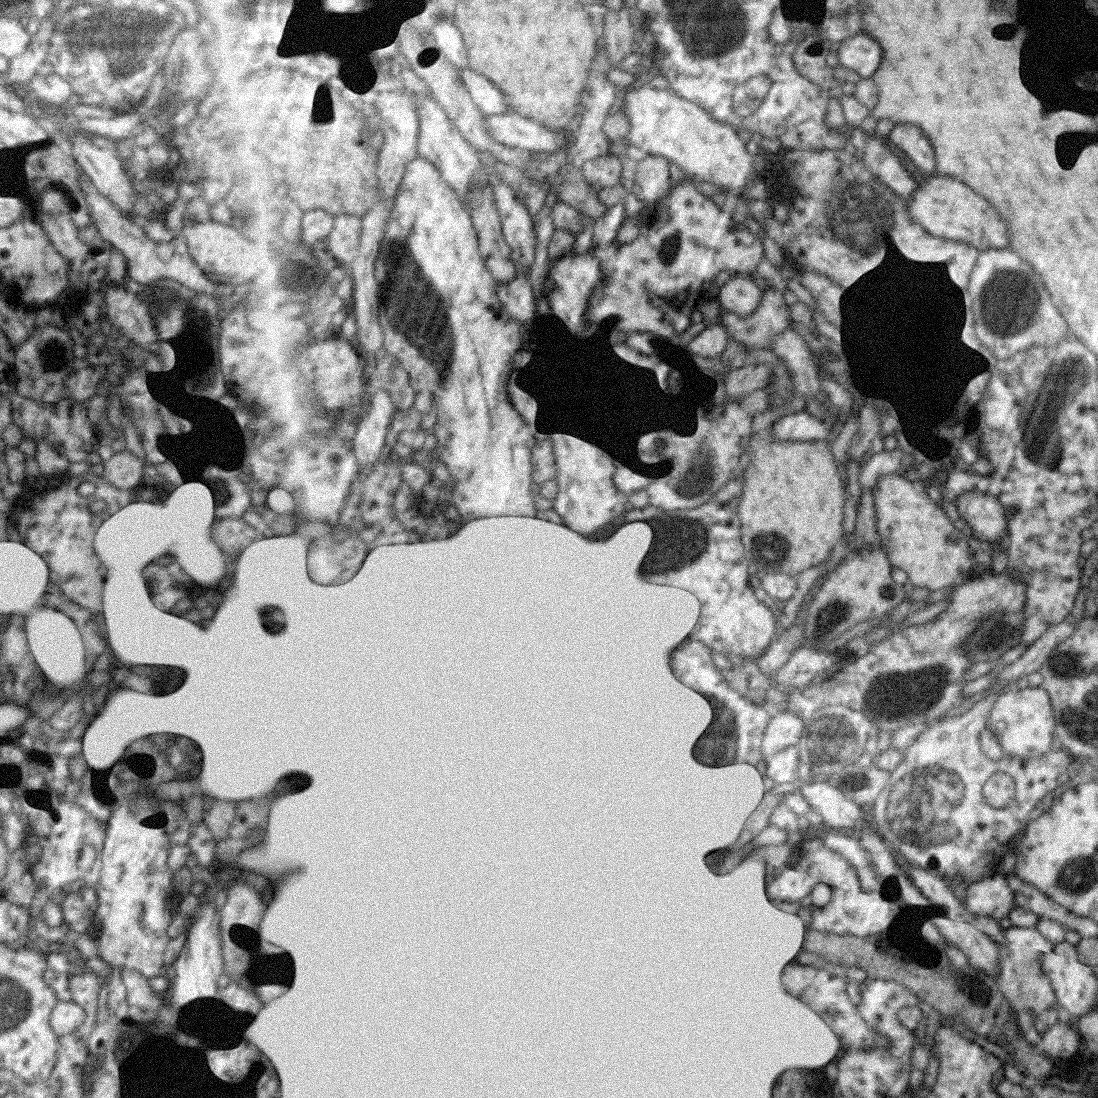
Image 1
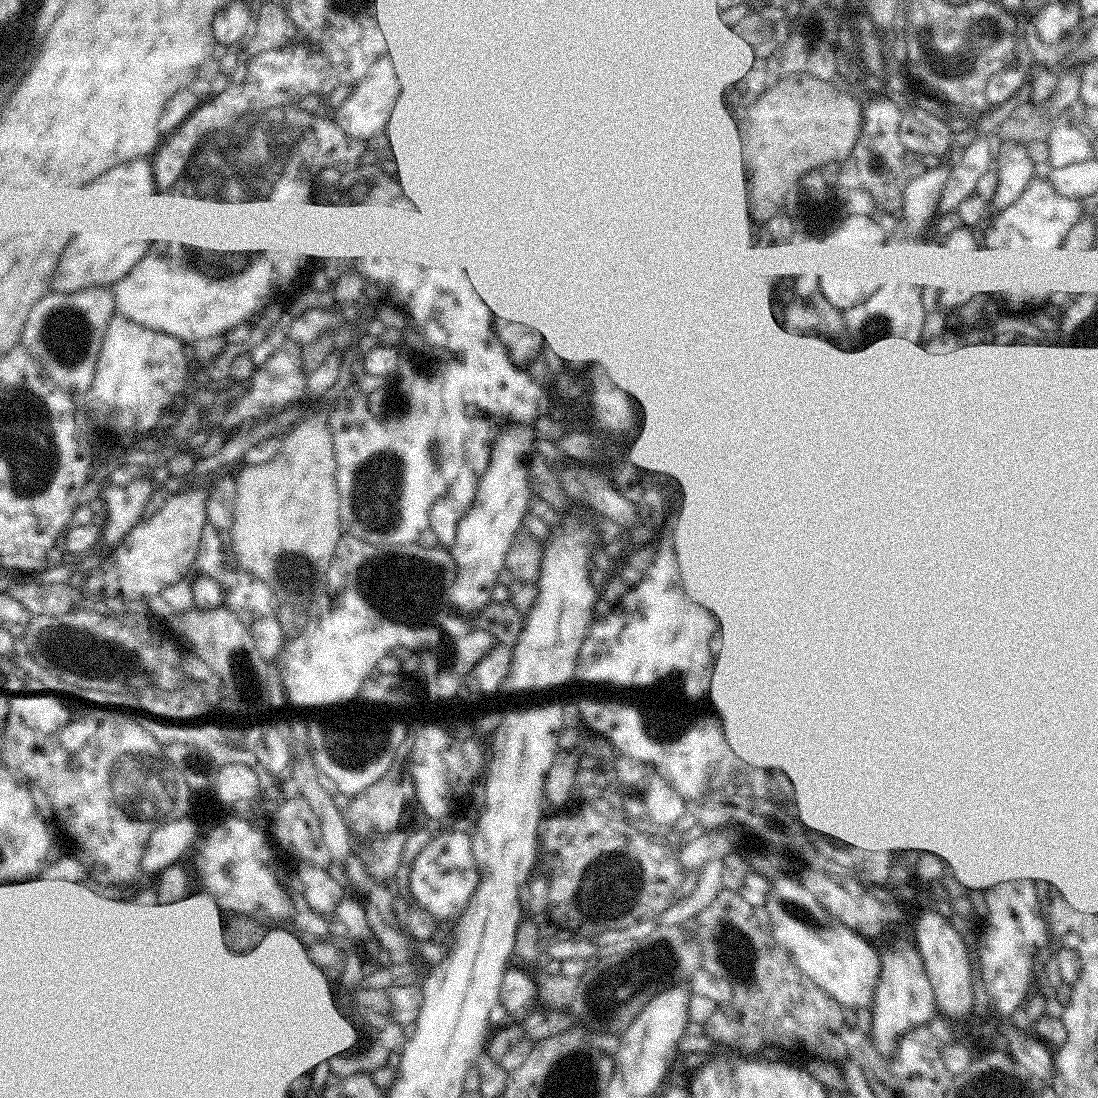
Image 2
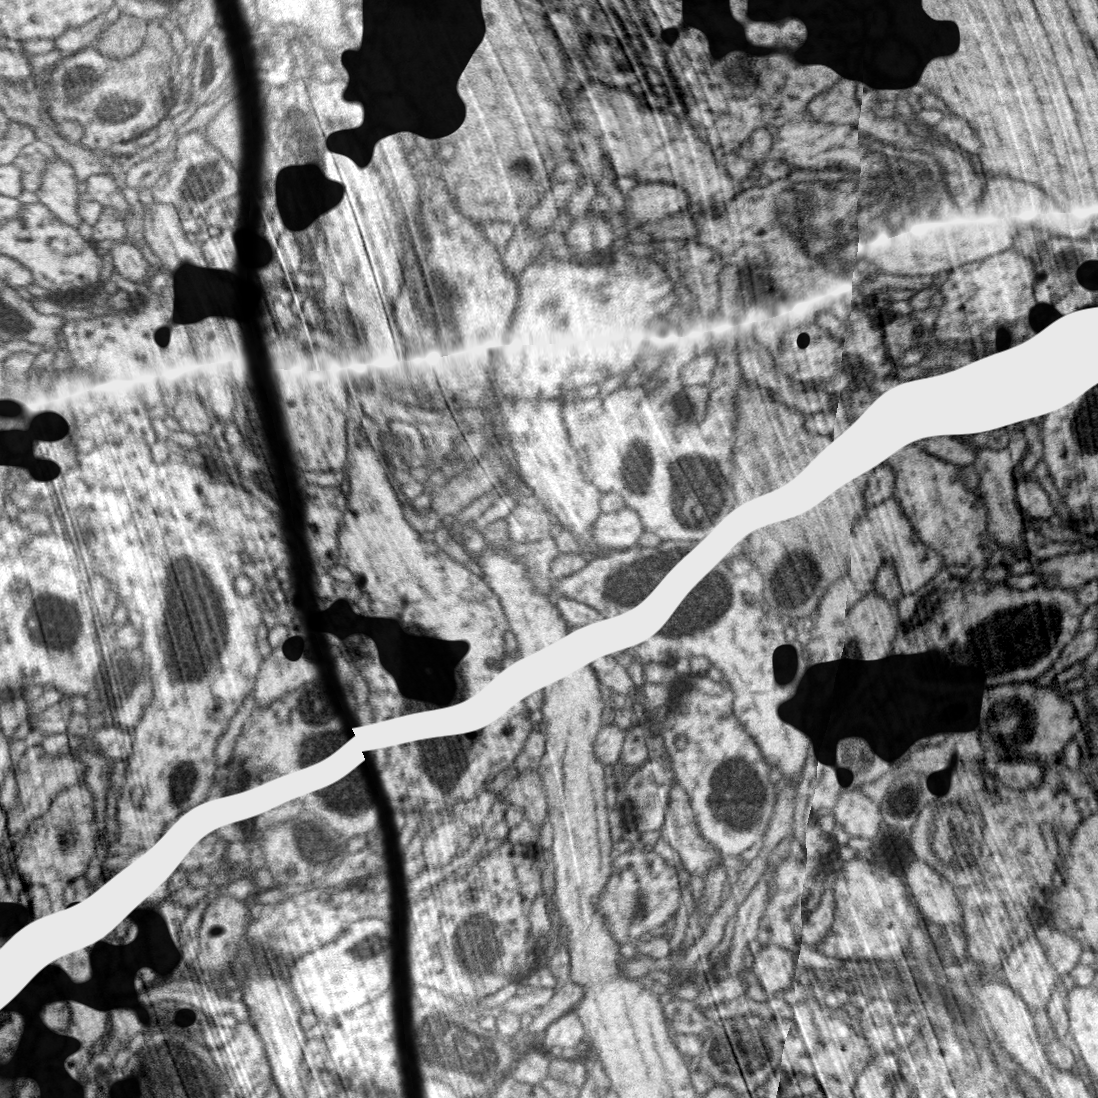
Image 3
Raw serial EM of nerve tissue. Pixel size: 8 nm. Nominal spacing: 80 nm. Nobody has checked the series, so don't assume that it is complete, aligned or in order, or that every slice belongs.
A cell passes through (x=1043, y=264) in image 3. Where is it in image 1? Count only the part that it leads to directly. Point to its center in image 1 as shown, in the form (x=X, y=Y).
(x=1013, y=312)

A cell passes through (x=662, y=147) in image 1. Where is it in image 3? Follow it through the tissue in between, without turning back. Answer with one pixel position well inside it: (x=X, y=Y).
(x=653, y=146)

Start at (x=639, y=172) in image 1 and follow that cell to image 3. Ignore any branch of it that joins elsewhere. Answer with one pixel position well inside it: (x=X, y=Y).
(x=653, y=202)

